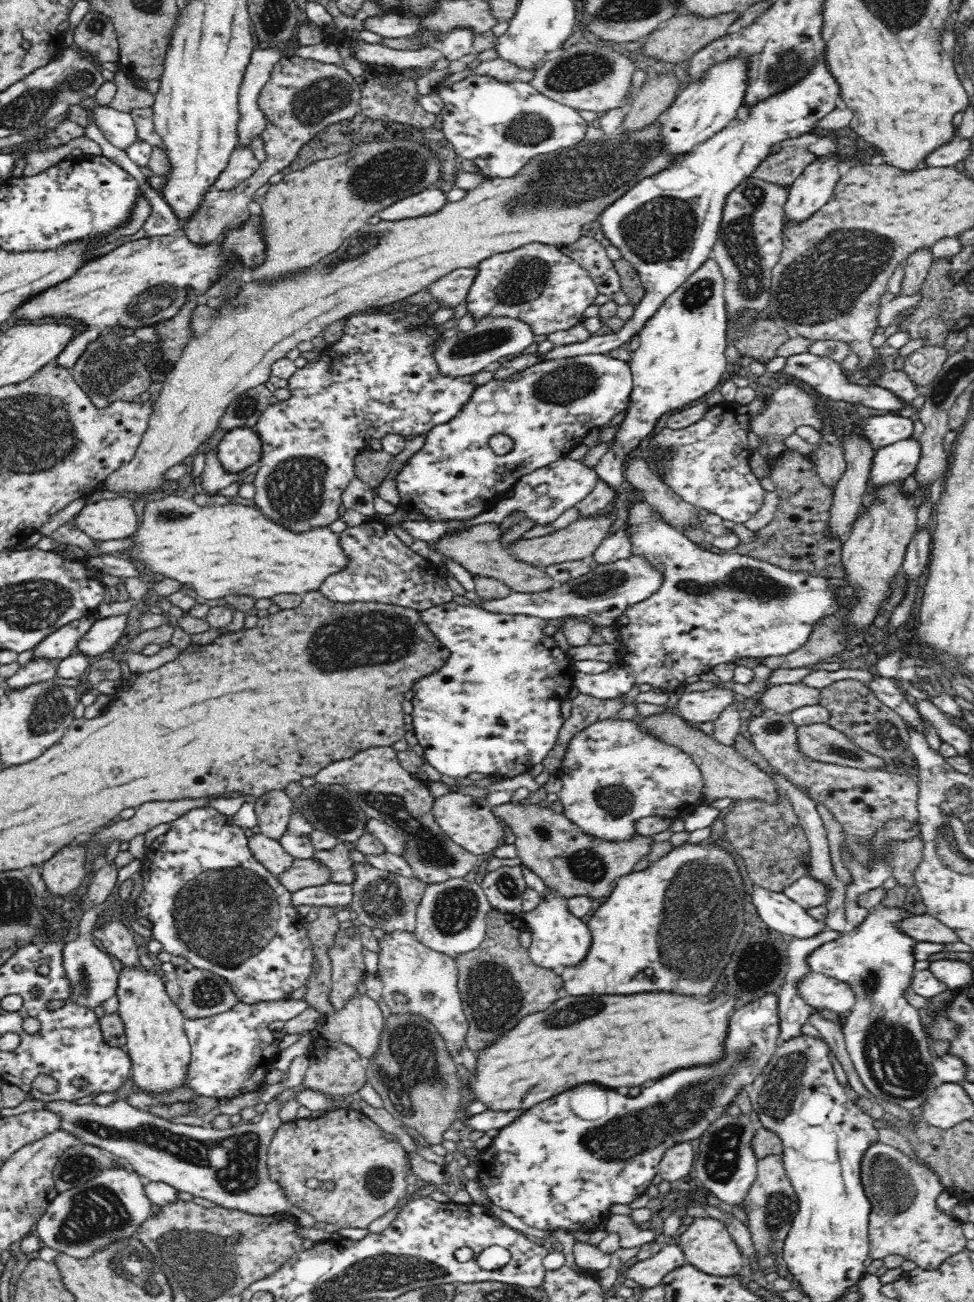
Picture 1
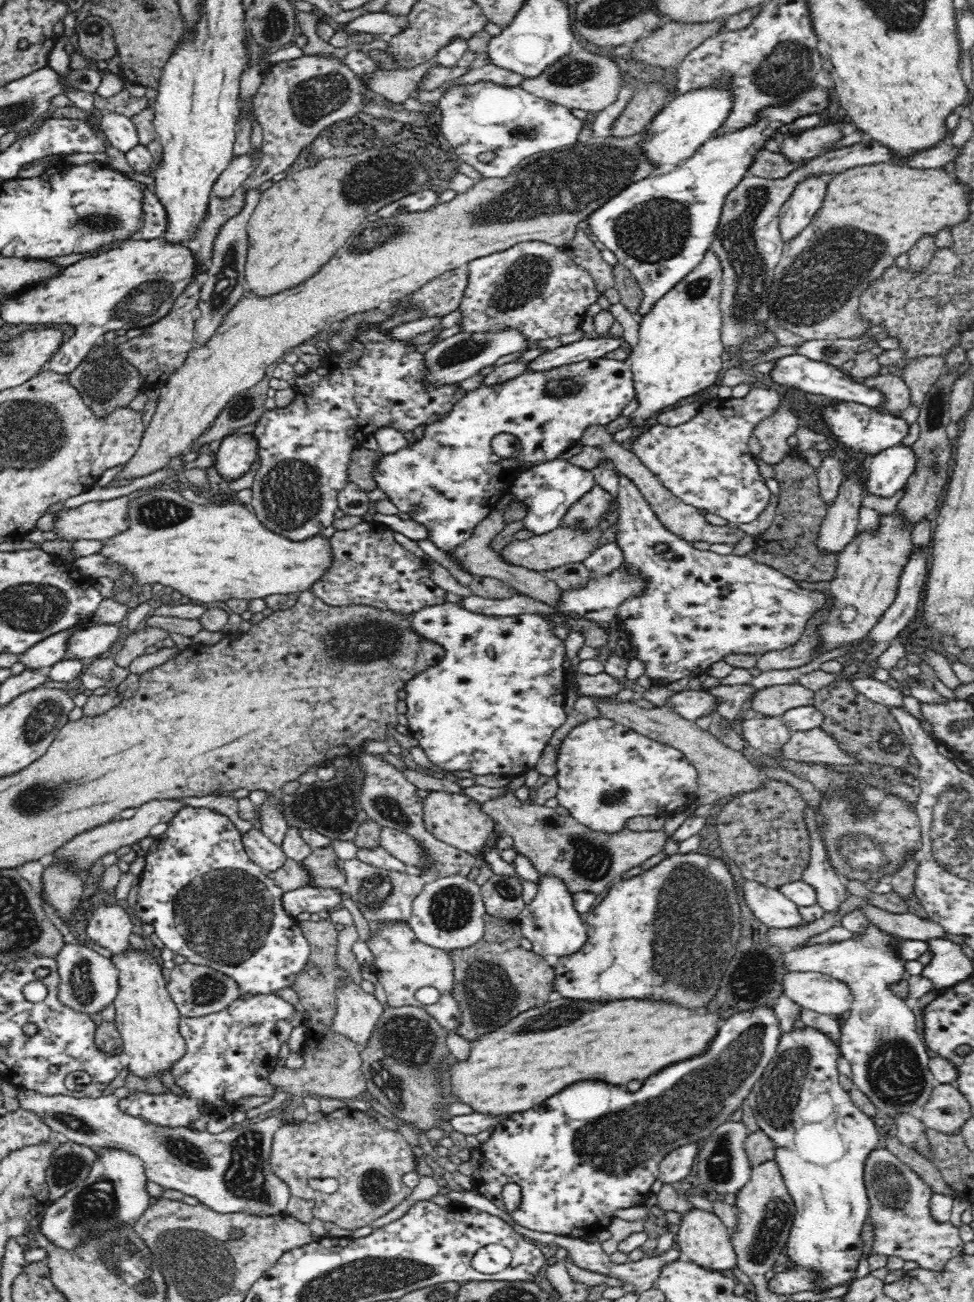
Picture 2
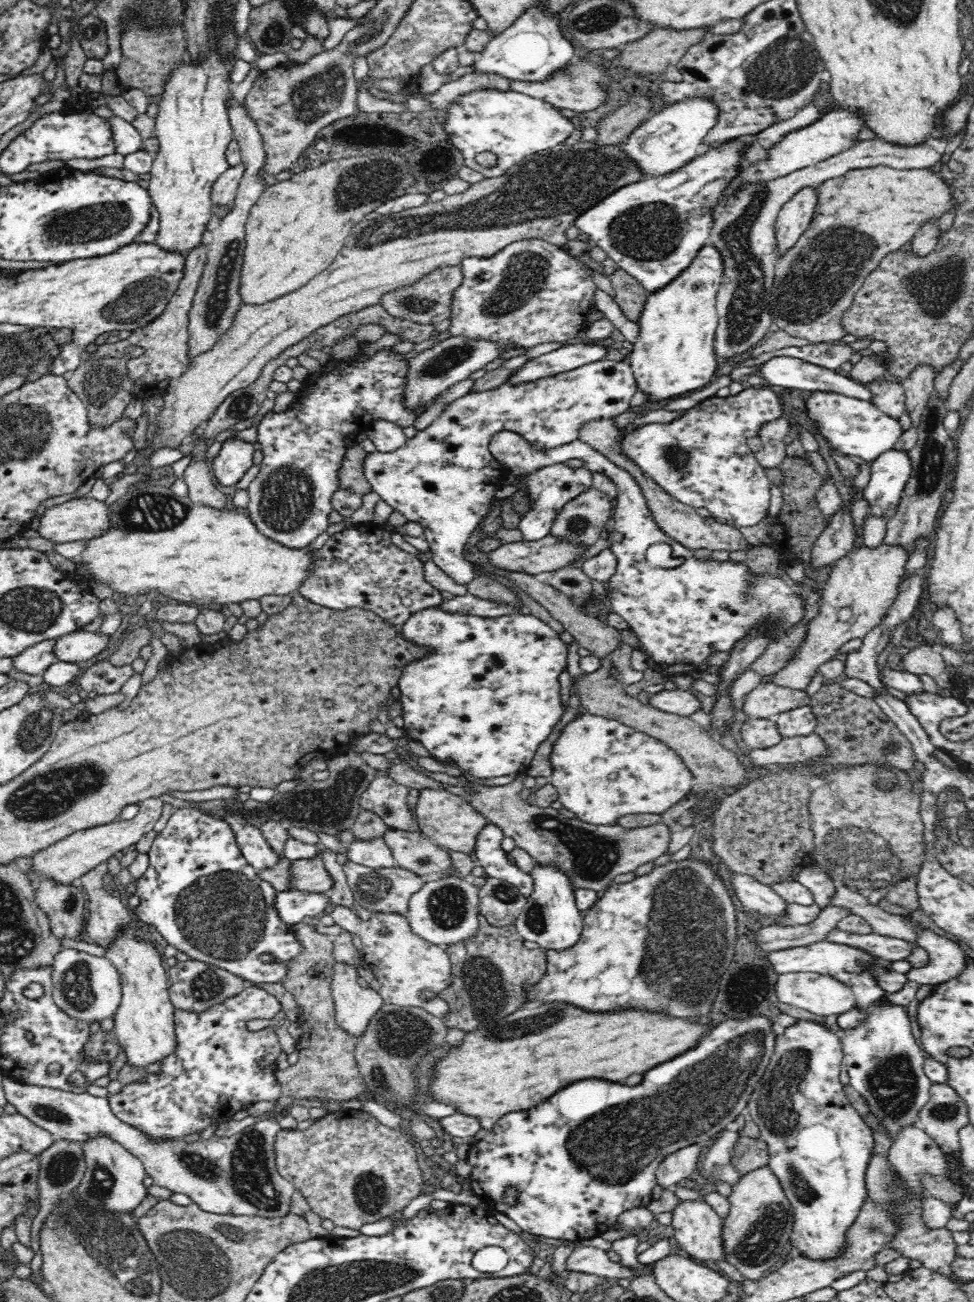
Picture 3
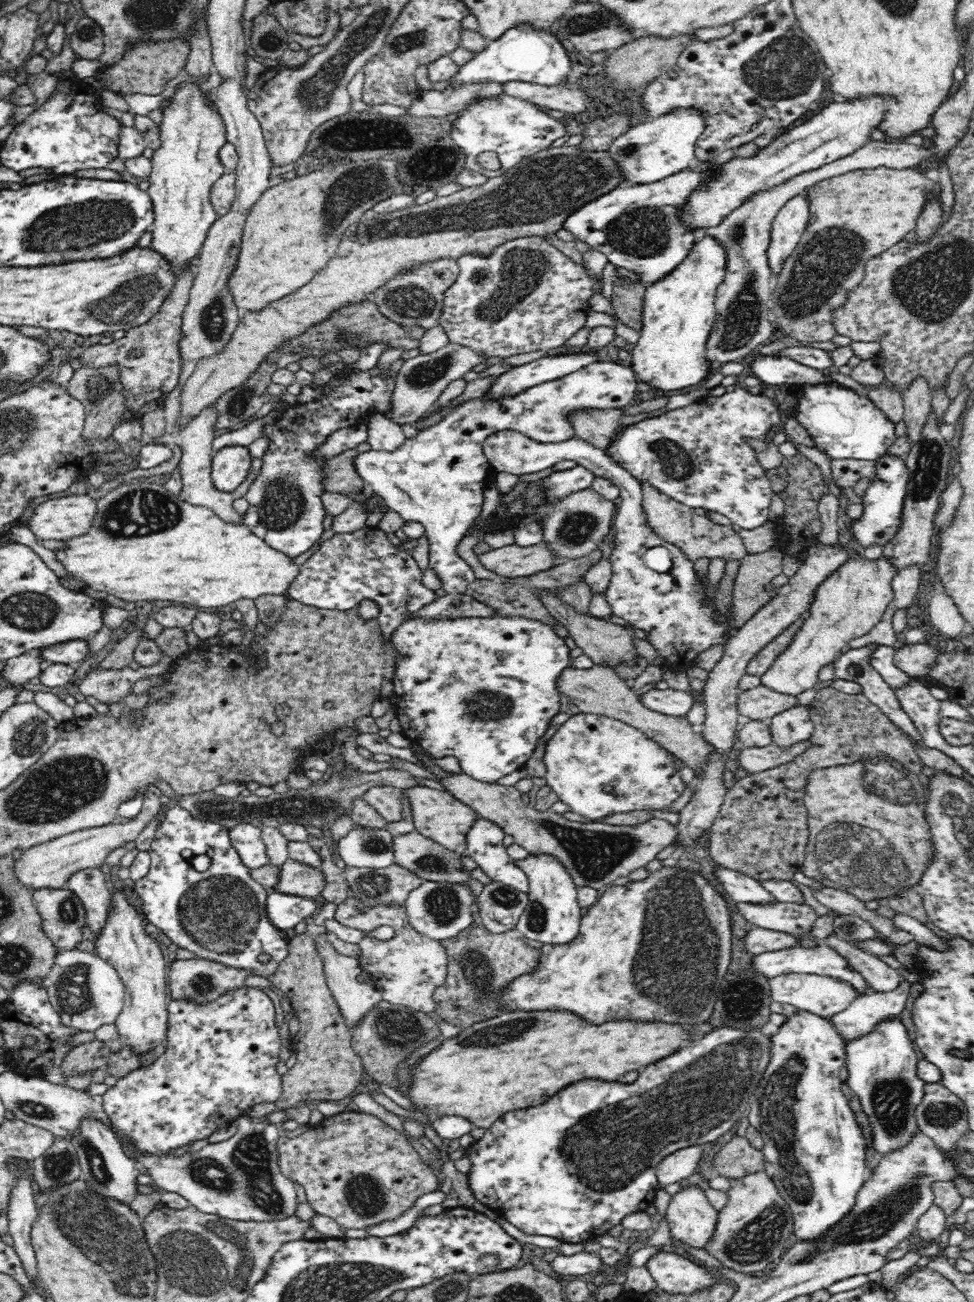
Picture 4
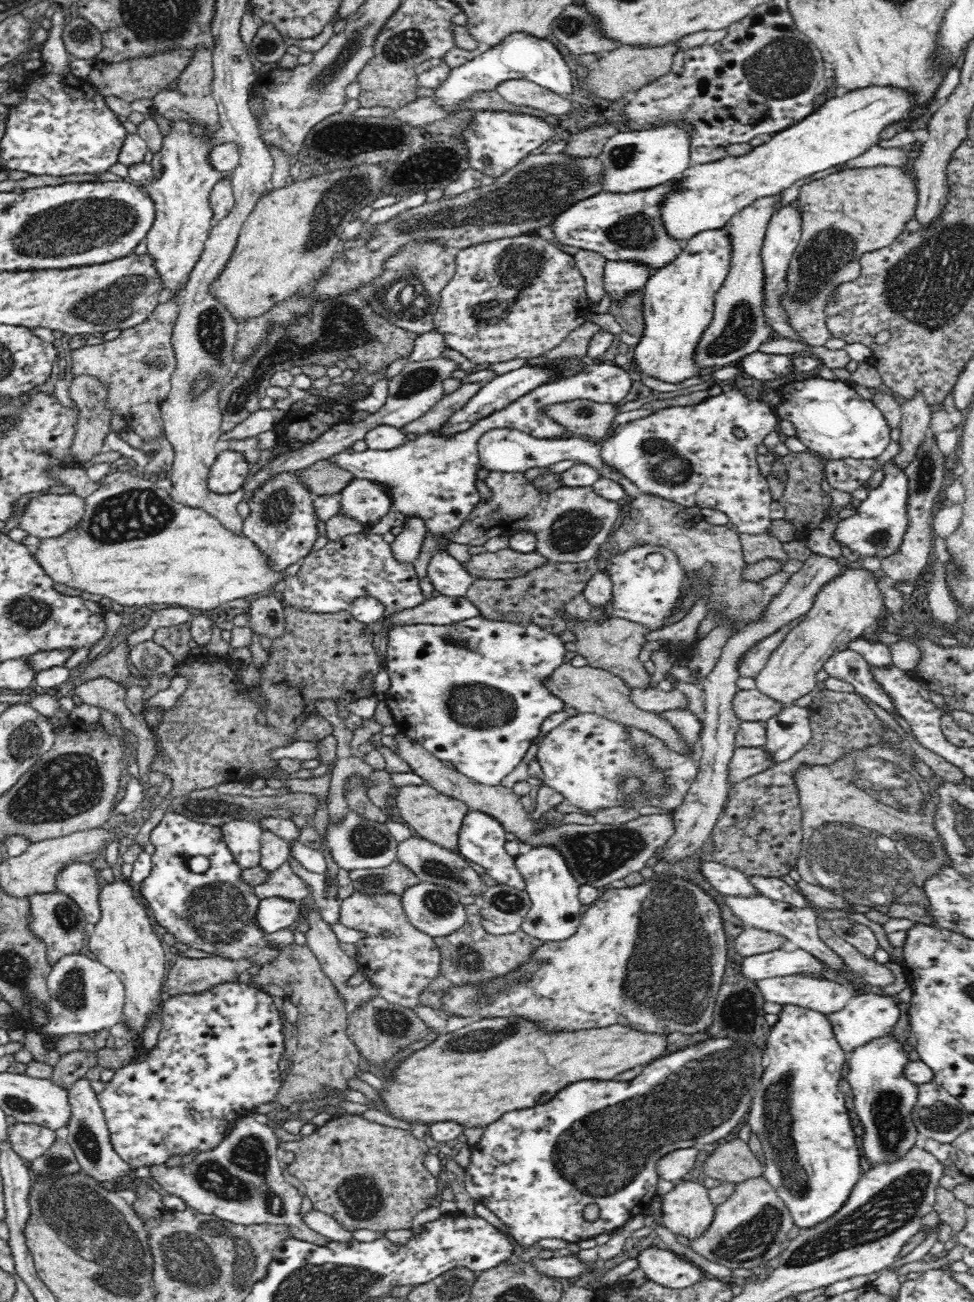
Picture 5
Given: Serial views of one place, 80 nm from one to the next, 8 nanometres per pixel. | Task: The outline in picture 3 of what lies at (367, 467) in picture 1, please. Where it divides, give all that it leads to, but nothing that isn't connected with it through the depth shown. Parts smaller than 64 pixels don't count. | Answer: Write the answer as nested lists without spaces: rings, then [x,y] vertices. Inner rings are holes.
[[[361,445],[347,447],[340,468],[338,468],[338,489],[348,489],[357,492],[360,495],[366,495],[372,491],[370,483],[362,471],[362,460],[367,452],[362,449]]]

